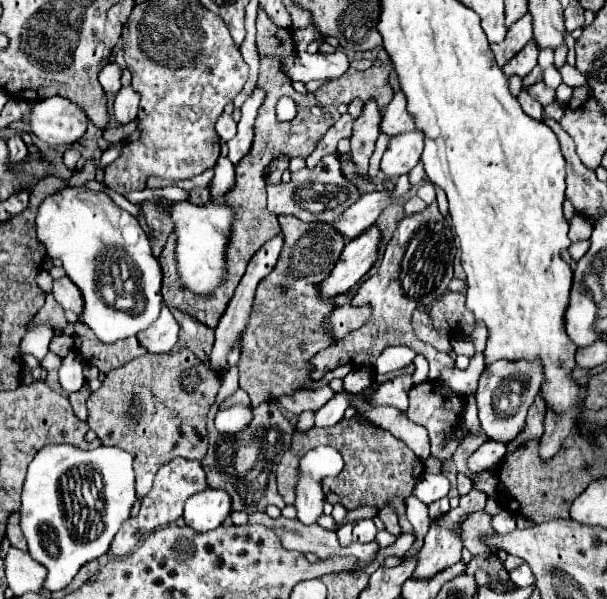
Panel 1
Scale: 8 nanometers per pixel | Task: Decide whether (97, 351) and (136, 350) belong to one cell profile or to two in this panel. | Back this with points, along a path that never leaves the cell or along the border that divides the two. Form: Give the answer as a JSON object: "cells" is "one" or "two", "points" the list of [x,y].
{"cells":"one","points":[[116,350]]}

